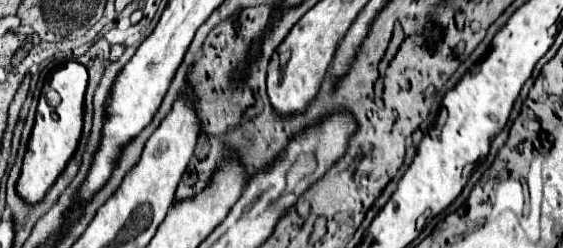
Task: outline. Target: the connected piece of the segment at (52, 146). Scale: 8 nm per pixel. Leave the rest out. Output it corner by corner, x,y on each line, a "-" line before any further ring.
68,60
58,64
48,78
50,80
46,80
42,86
36,122
26,146
22,172
16,182
18,196
22,198
22,202
30,206
42,202
46,192
54,186
56,178
62,174
70,156
74,154
82,132
82,106
84,106
84,92
88,84
86,68
74,60

